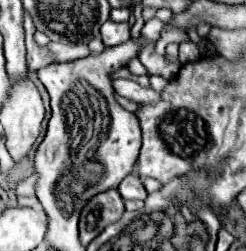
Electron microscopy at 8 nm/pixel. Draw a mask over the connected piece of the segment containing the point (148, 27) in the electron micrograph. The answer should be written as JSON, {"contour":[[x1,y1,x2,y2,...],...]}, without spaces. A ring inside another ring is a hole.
{"contour":[[154,17,145,22,142,28,142,37,148,41,158,41,160,31,162,31,162,21]]}

